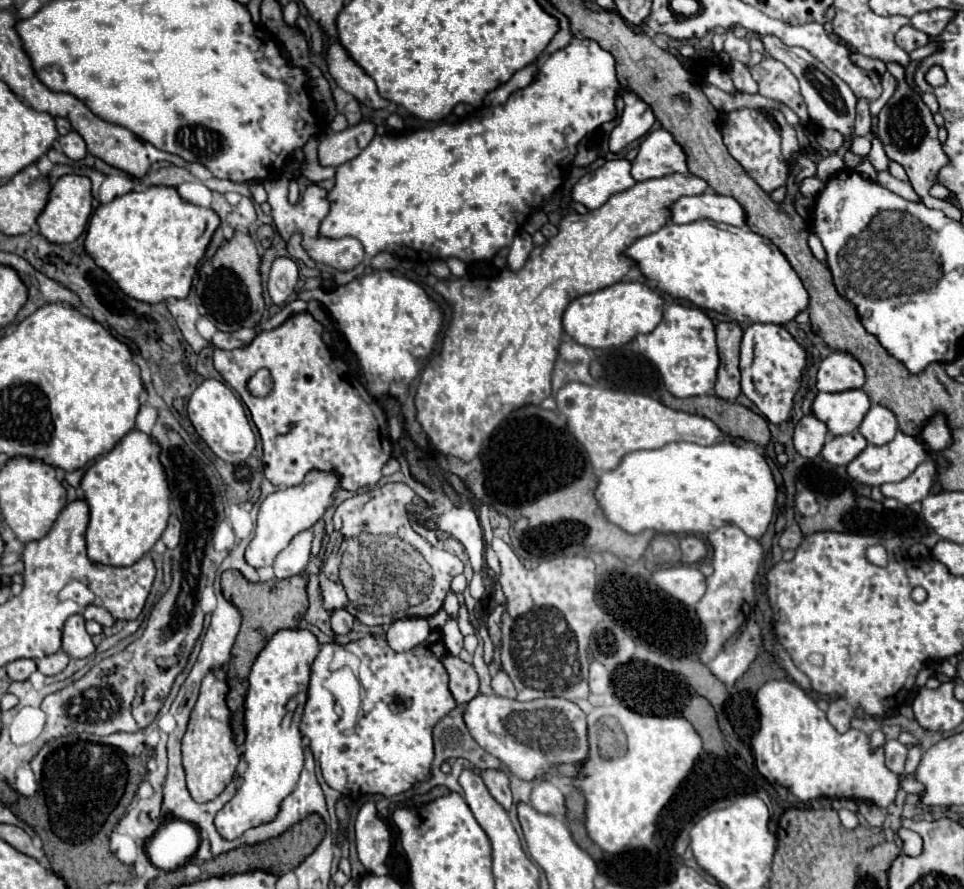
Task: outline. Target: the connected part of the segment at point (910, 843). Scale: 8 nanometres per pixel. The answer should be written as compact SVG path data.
M901 828L899 836L903 840L903 854L905 856L919 856L923 852L923 840L921 840L921 836L917 832Z

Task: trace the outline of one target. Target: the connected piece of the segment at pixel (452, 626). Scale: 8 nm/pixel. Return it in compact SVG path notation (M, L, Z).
M449 618L447 624L443 626L441 634L443 634L443 642L445 642L445 648L447 648L449 655L458 656L459 652L463 650L464 636L457 628L457 620Z

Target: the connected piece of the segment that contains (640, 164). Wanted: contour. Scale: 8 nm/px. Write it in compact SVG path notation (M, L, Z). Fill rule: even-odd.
M659 128L641 142L635 160L631 162L631 176L637 182L643 182L673 172L687 174L687 160L683 160L683 148L679 148L679 144Z

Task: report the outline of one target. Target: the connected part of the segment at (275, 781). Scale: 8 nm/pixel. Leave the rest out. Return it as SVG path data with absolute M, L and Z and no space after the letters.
M281 630L257 656L251 674L249 690L245 696L245 750L243 760L247 764L243 772L243 784L237 788L235 796L217 812L215 828L225 840L235 840L243 836L249 828L273 822L277 818L281 802L295 790L299 772L303 769L303 737L299 732L299 722L309 688L309 670L319 652L319 642L309 630Z

